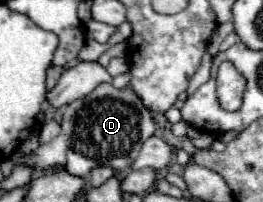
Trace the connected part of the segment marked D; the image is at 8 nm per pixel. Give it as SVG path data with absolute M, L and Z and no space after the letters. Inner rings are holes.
M102 84L102 86L94 88L88 96L78 98L66 106L64 116L62 116L62 132L52 142L42 144L40 160L44 160L44 168L62 166L62 168L66 168L78 176L86 176L90 170L94 170L98 166L110 166L114 170L126 170L138 158L142 144L154 134L154 130L156 130L156 124L152 120L150 110L144 106L142 98L130 86L118 90L112 84Z

